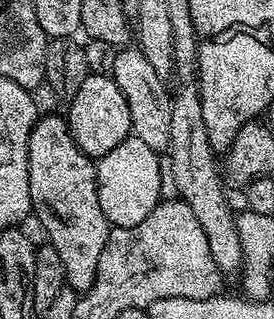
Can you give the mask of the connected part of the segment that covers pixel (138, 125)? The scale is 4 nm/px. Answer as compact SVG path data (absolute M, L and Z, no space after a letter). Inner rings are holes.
M130 45L118 51L112 72L114 84L124 93L124 101L128 101L128 113L130 114L130 129L148 149L162 153L170 146L170 134L172 133L172 102L171 92L166 91L163 76L159 75L152 65L148 65L148 57L139 51L137 46Z

